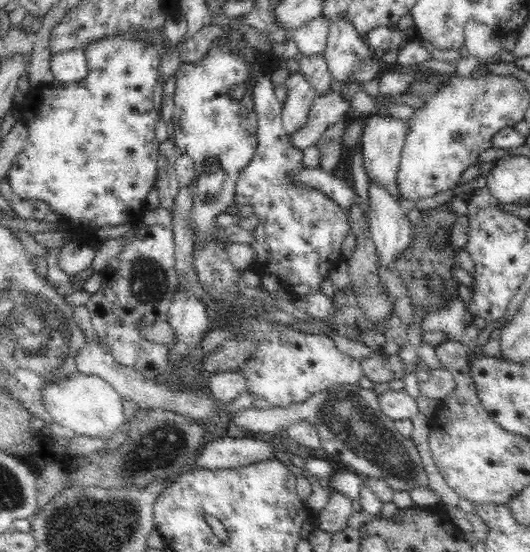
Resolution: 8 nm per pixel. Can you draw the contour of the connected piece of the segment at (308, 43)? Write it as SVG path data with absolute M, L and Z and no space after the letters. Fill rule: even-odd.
M319 16L291 33L299 48L299 55L324 54L328 42L330 22Z

